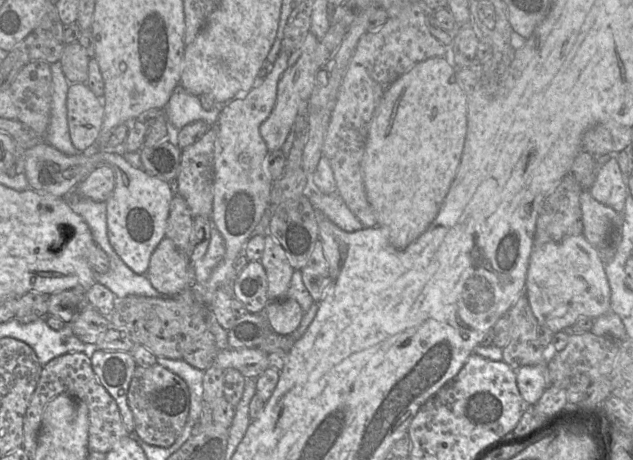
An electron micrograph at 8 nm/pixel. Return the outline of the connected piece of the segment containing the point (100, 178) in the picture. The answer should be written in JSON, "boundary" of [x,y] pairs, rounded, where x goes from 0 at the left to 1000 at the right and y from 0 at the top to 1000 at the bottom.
{"boundary":[[[161,359],[128,393],[115,417],[152,439],[169,439],[182,409],[182,374],[172,359]]]}

